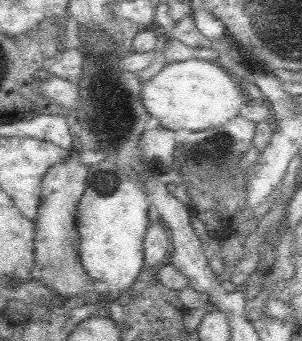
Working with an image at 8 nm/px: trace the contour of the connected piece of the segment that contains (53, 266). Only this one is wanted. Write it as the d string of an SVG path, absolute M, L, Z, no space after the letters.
M73 151L69 158L53 164L47 170L42 180L41 200L38 208L38 213L34 221L34 277L43 281L45 286L53 291L57 291L63 298L82 297L83 293L88 291L88 288L93 284L87 276L84 268L81 265L78 252L78 230L76 229L76 216L78 206L83 194L88 188L88 171L89 166L83 163L83 159L79 152Z

